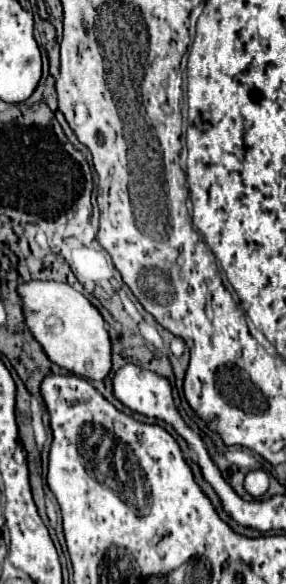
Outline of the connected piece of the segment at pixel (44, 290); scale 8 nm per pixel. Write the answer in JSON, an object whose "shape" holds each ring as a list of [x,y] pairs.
{"shape":[[[28,281],[20,283],[16,291],[22,299],[24,323],[52,363],[94,381],[102,381],[110,373],[112,345],[106,323],[82,293],[72,289],[68,283],[58,281]]]}

